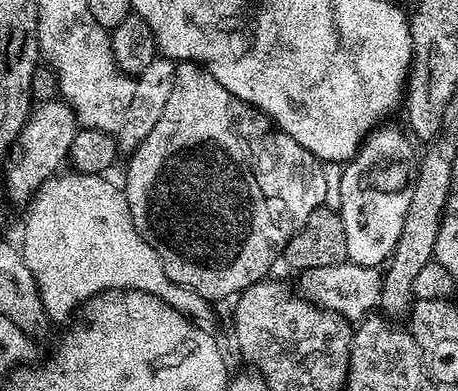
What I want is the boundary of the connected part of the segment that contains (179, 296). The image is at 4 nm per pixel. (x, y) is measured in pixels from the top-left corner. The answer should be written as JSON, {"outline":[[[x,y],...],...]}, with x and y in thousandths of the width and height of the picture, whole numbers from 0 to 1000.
{"outline":[[[146,437],[114,448],[81,486],[52,563],[48,652],[66,701],[74,701],[107,821],[155,821],[183,770],[216,747],[293,737],[336,752],[421,824],[454,824],[445,818],[463,808],[465,770],[362,711],[354,660],[301,598],[293,558],[284,558],[269,478],[251,481],[225,448]]]}

